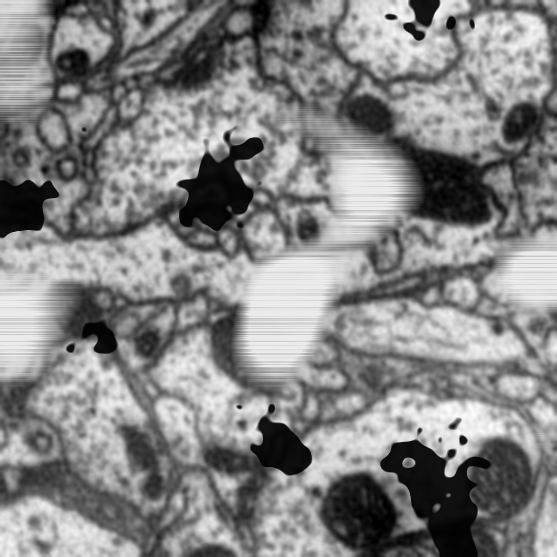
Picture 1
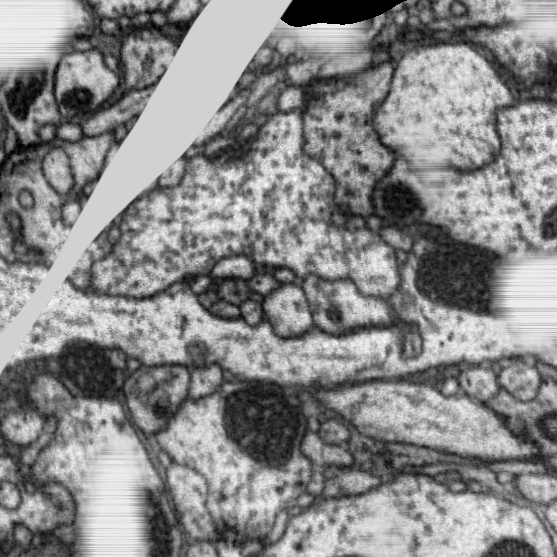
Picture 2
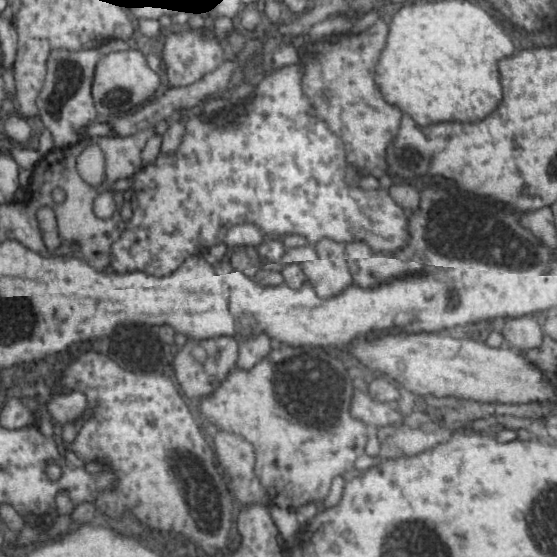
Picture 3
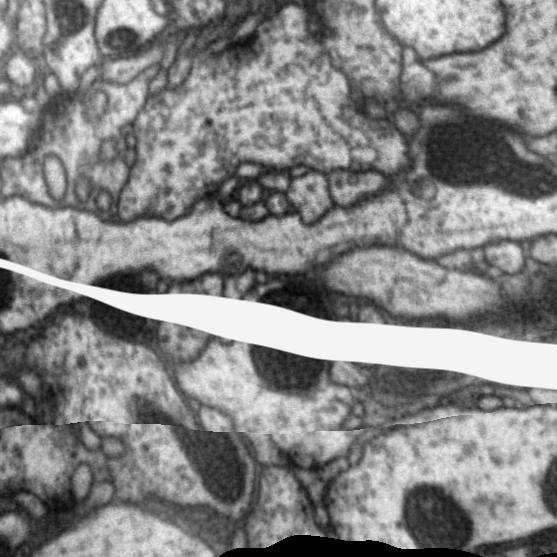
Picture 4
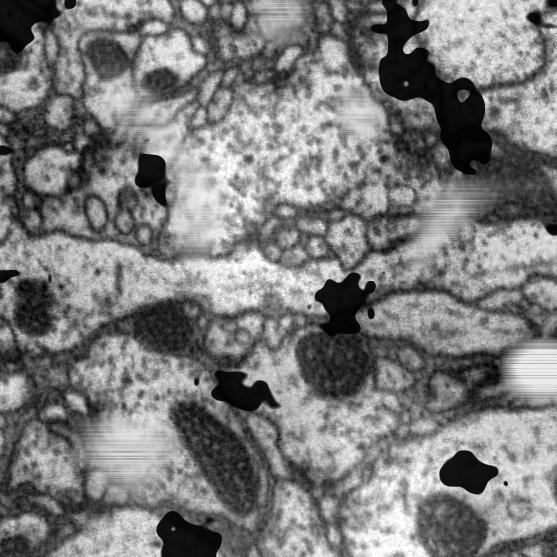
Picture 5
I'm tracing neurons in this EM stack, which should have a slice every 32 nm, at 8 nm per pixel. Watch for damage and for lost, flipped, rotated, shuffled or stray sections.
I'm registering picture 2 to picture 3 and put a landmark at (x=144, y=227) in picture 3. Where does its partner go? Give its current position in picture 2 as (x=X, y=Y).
(x=131, y=251)

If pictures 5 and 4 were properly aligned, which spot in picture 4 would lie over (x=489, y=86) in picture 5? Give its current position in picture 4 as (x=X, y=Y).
(x=450, y=53)

